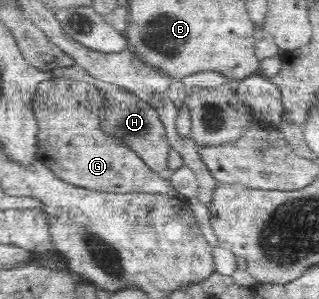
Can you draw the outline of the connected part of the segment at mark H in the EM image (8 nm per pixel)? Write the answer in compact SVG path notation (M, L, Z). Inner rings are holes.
M80 65L55 67L52 70L52 74L54 79L70 79L75 82L85 82L94 85L104 96L105 105L103 107L105 109L101 111L103 119L100 119L103 131L109 133L111 137L119 137L121 139L120 142L135 151L153 172L157 173L164 180L170 181L173 172L168 167L168 155L172 147L169 145L163 122L157 115L157 109L132 91L89 75Z

